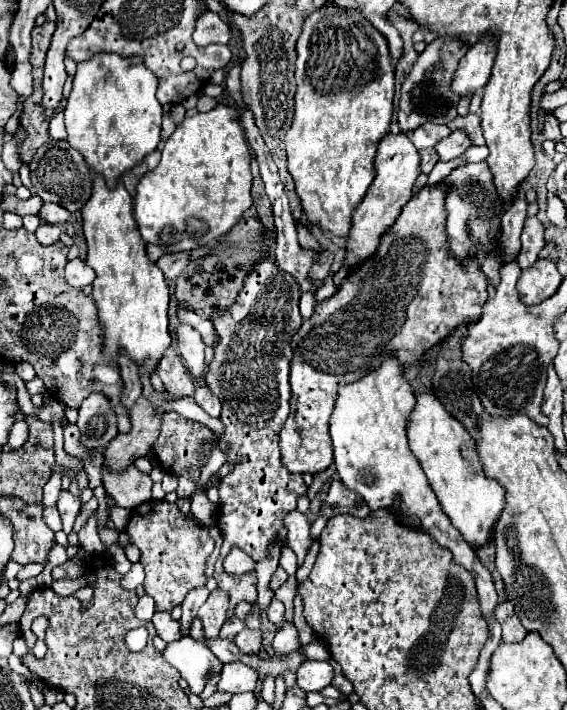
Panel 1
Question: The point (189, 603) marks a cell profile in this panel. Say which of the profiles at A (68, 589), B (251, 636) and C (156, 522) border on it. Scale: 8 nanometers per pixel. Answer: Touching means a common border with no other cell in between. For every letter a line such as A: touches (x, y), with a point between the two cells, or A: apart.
A: apart
B: apart
C: touches (189, 590)

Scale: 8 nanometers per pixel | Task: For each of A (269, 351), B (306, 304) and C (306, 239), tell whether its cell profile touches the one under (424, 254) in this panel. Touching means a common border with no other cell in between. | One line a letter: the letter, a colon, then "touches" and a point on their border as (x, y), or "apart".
A: touches (288, 404)
B: touches (312, 313)
C: apart

